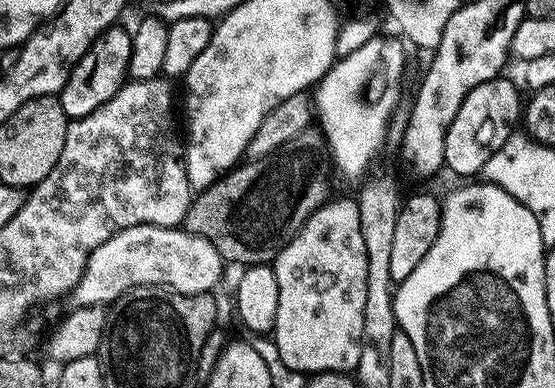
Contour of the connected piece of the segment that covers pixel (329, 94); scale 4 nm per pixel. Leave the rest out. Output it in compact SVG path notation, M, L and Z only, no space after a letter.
M380 34L373 35L372 39L358 46L354 54L339 57L329 68L328 73L321 78L319 84L315 85L314 112L318 117L319 131L323 132L328 142L328 151L335 167L339 171L341 168L348 176L361 175L360 177L363 177L372 155L379 150L380 143L385 143L386 125L397 107L396 99L400 96L400 78L404 72L405 45L399 39L396 40L391 40L388 36L380 36Z

